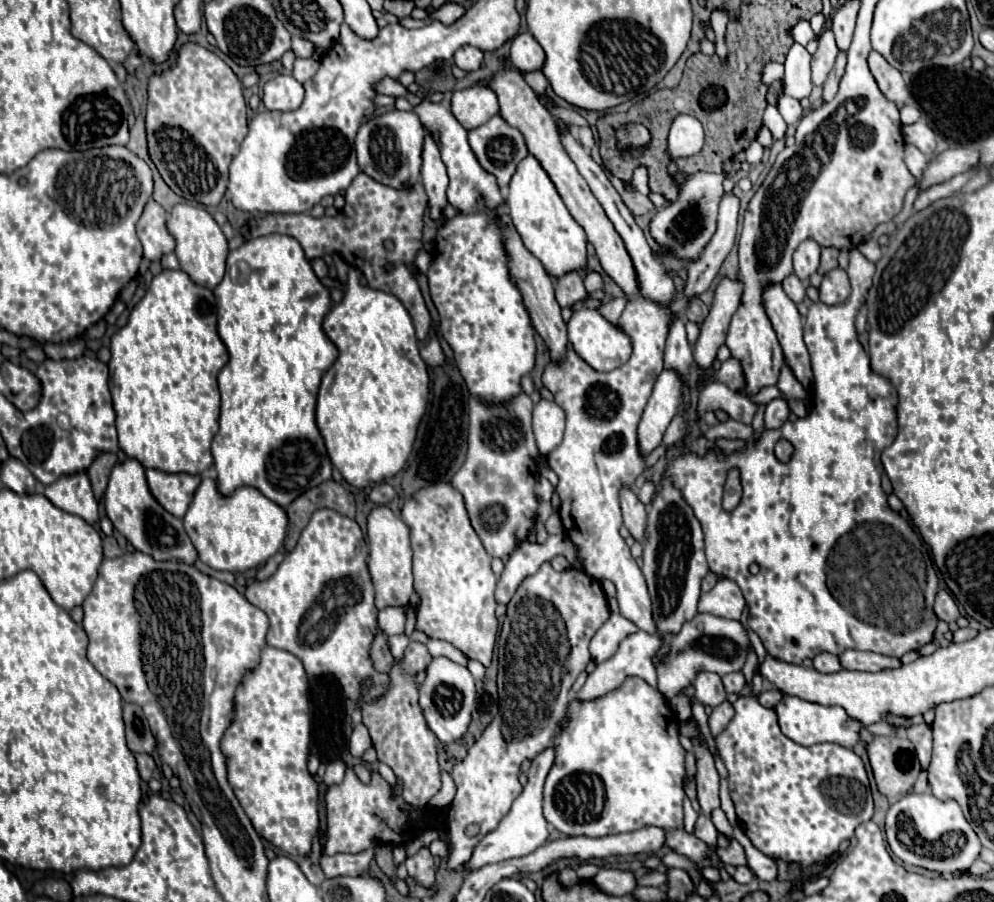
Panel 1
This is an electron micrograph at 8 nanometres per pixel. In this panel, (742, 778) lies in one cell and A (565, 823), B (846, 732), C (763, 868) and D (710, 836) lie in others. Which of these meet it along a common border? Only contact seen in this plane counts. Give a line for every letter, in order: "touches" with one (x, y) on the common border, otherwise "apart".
A: apart
B: touches (801, 744)
C: touches (755, 846)
D: apart

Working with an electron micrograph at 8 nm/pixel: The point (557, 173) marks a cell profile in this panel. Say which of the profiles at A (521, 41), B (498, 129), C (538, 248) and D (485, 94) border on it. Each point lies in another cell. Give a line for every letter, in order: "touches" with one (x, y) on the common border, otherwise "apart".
A: touches (517, 70)
B: touches (517, 129)
C: touches (559, 194)
D: touches (496, 97)

